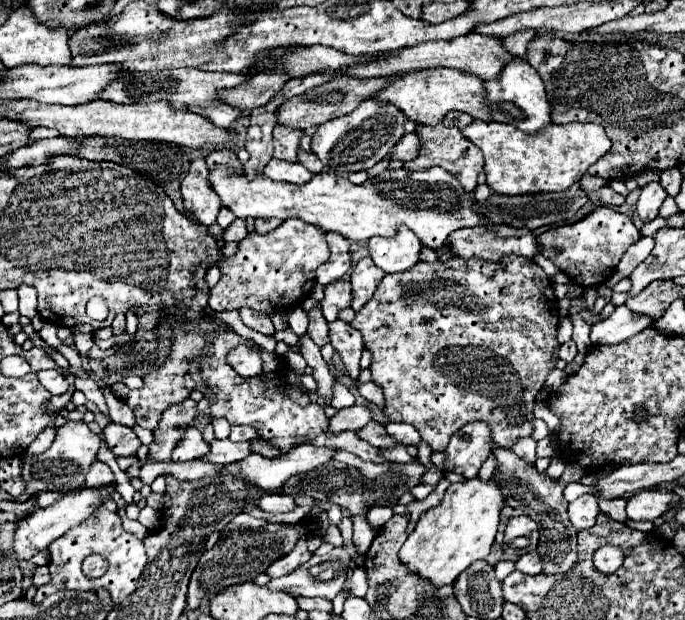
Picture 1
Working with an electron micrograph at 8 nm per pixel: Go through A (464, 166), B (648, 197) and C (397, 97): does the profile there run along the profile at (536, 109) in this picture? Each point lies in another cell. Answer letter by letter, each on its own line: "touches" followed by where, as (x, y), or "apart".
A: apart
B: apart
C: touches (485, 101)

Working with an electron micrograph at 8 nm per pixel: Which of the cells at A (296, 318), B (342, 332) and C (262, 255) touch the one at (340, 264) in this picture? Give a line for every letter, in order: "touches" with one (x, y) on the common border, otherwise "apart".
A: apart
B: apart
C: touches (324, 261)

